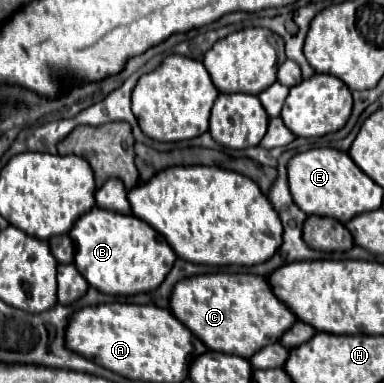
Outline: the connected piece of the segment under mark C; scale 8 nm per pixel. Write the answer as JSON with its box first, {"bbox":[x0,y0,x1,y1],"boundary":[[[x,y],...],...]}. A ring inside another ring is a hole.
{"bbox":[169,273,295,359],"boundary":[[[211,273],[187,277],[173,287],[169,297],[169,309],[197,339],[207,345],[207,349],[229,355],[241,355],[245,359],[261,347],[277,341],[295,323],[293,313],[273,295],[271,287],[267,285],[267,279],[251,273]]]}

